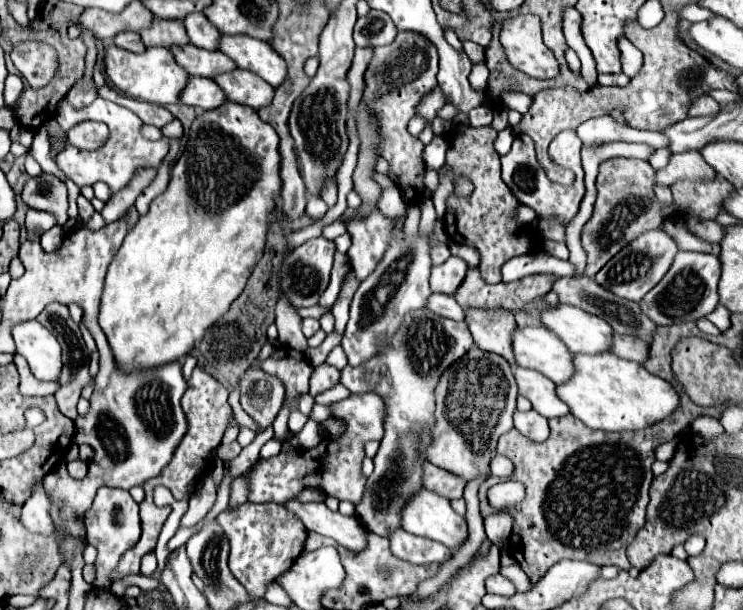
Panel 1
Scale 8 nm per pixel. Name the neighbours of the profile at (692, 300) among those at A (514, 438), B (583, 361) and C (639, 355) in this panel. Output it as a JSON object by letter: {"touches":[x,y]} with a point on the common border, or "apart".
{"A":{"touches":[677,324]},"B":"apart","C":"apart"}

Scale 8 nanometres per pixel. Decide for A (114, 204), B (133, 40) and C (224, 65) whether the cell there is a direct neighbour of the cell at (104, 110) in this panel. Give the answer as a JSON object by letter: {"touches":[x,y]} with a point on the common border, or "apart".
{"A":{"touches":[133,178]},"B":"apart","C":"apart"}

